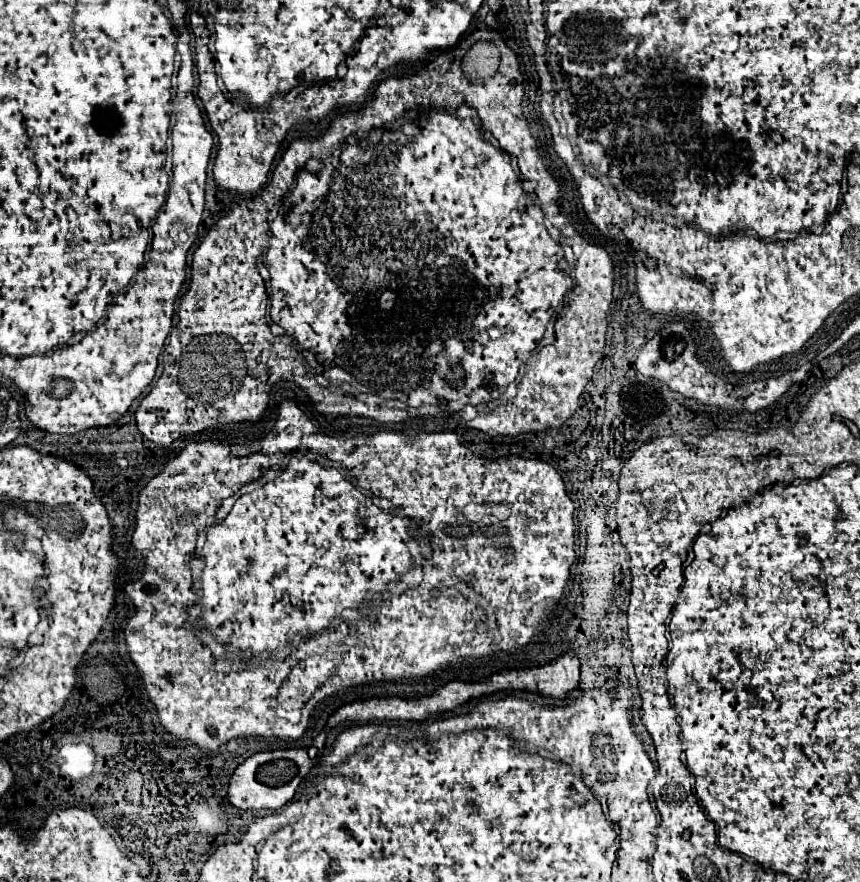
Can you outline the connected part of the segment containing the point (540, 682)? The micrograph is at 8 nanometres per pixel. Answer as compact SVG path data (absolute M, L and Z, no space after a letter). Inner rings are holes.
M568 653L558 657L554 663L534 669L534 693L552 699L566 699L566 693L574 691L580 683L580 663Z

